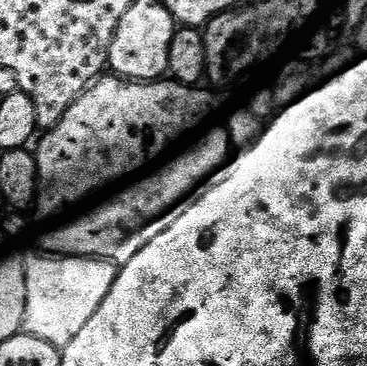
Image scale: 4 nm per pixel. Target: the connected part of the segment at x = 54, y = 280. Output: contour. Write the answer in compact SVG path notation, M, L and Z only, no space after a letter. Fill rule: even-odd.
M42 256L27 258L27 303L23 330L57 347L68 346L93 320L93 312L101 308L101 300L109 296L115 283L117 266L102 258L72 258L70 256Z

